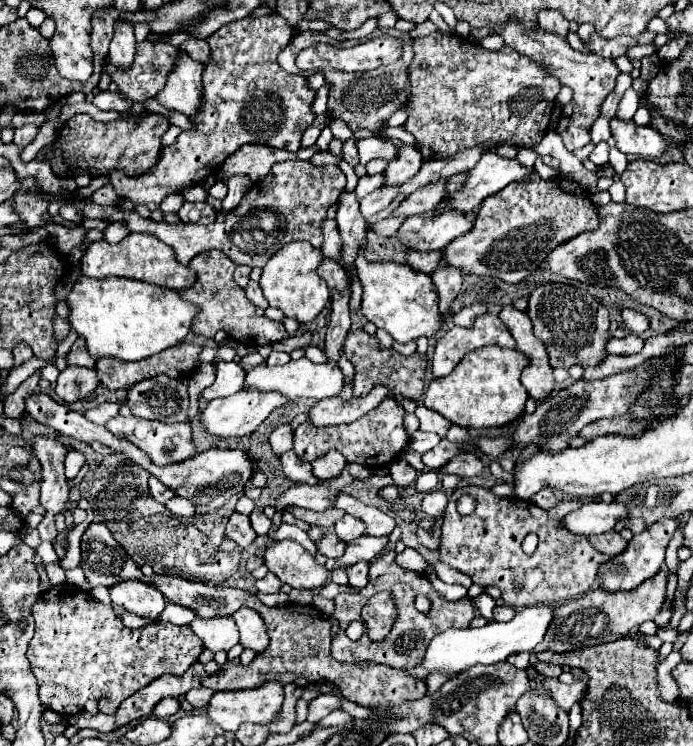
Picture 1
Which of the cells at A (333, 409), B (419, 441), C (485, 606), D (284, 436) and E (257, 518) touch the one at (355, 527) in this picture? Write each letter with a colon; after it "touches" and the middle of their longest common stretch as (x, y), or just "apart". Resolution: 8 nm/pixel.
A: apart
B: apart
C: apart
D: apart
E: apart

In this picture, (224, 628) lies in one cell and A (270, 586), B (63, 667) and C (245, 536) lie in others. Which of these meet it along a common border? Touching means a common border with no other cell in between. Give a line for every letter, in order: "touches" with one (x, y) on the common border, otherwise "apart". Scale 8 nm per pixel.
A: apart
B: touches (197, 636)
C: apart

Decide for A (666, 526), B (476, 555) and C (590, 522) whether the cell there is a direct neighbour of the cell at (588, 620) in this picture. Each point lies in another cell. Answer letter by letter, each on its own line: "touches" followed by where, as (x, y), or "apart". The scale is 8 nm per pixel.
A: touches (636, 586)
B: touches (574, 599)
C: apart

